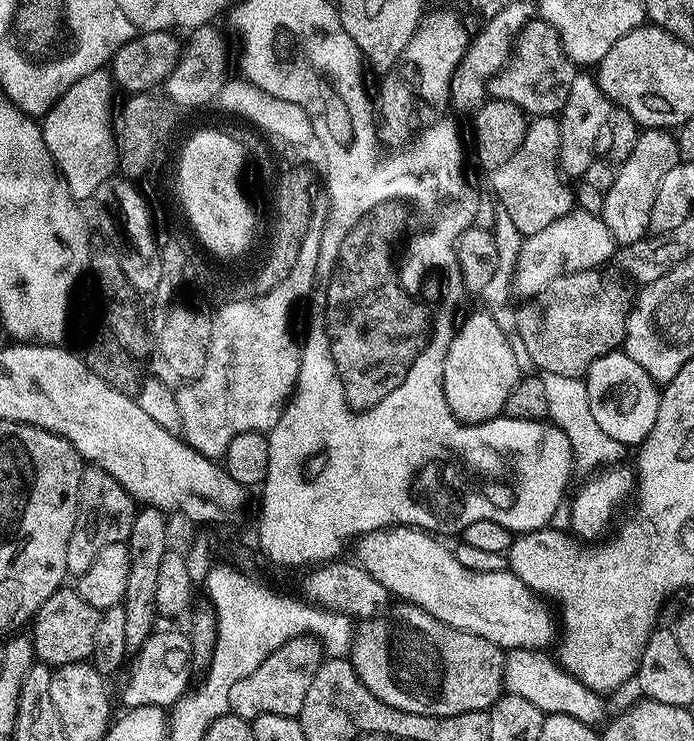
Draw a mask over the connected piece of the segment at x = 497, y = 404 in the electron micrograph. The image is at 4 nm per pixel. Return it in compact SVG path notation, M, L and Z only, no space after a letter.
M476 312L465 320L463 317L462 323L455 329L450 350L444 359L446 402L460 423L481 424L495 420L503 413L506 398L510 398L510 390L514 390L522 378L514 344L513 348L507 334L490 313Z

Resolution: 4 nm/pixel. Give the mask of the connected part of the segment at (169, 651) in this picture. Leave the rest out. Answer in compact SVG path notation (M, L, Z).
M153 631L150 638L134 653L136 660L124 684L125 709L138 706L158 706L168 710L189 691L188 680L193 679L191 668L191 643L183 631L160 632Z

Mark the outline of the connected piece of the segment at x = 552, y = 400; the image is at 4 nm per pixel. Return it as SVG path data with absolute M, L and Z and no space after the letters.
M543 373L540 376L542 387L546 390L546 406L548 407L548 420L566 434L572 451L572 462L577 473L607 469L616 466L626 452L625 445L620 444L598 422L594 422L594 414L590 414L588 401L588 386L581 377L567 376L566 374Z

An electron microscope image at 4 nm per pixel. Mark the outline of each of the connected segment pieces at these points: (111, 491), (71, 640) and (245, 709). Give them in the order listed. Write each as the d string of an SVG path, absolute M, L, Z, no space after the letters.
M88 466L80 473L80 492L76 495L76 521L70 534L70 542L66 546L66 566L68 576L79 578L90 570L94 558L105 546L125 543L130 534L130 526L134 526L134 518L138 511L137 501L106 470Z
M60 587L50 594L46 602L36 611L30 621L30 639L35 659L41 664L58 669L63 664L83 664L91 657L94 650L94 630L98 630L100 612L90 602L80 597L75 587Z
M299 636L283 644L254 674L246 674L246 678L238 678L234 686L230 686L230 702L228 710L231 715L251 721L262 714L286 714L299 717L302 702L306 698L306 690L310 690L310 681L320 669L322 649L313 636Z

